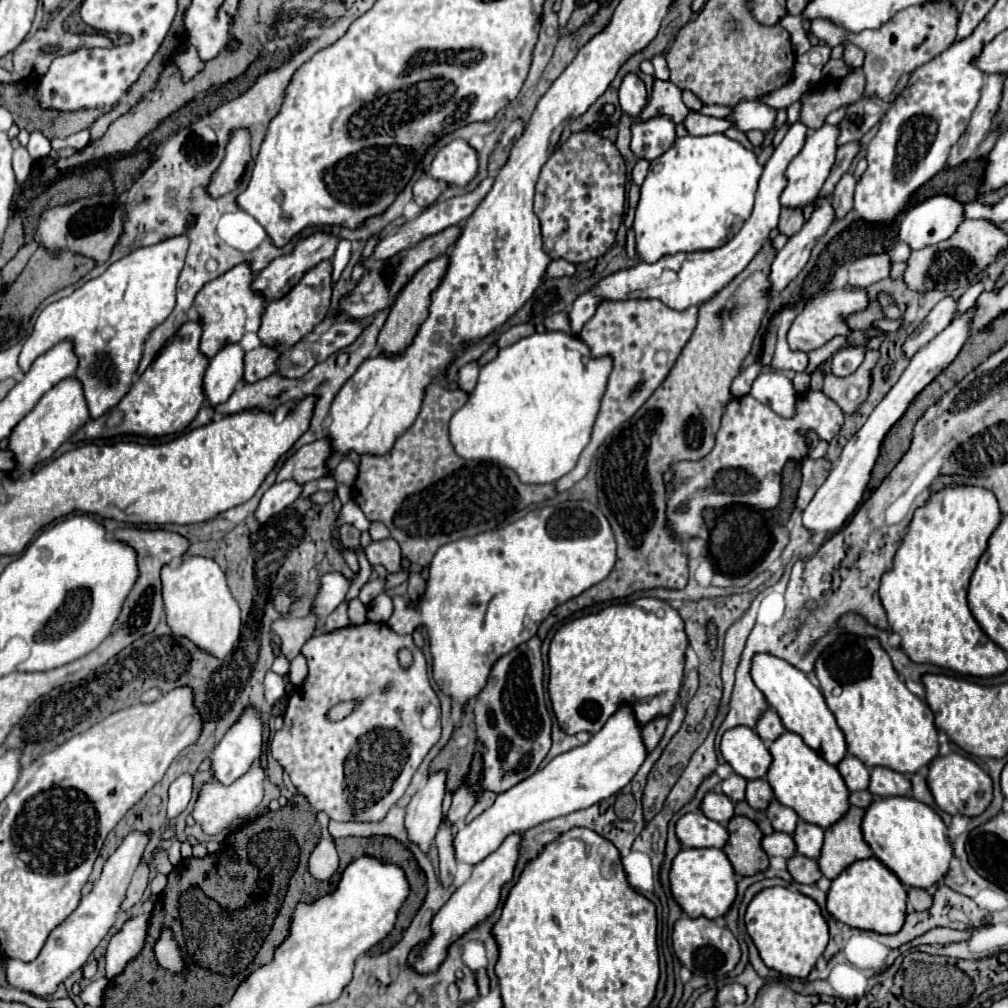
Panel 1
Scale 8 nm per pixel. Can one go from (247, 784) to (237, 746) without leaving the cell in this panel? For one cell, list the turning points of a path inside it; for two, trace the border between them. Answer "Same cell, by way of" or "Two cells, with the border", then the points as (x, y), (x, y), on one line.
Two cells, with the border (215, 780), (221, 781), (224, 785), (230, 785), (238, 777), (246, 774), (256, 759), (262, 758)

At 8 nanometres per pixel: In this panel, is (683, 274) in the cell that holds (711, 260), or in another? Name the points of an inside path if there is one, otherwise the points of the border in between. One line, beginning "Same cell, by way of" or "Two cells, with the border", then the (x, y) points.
Same cell, by way of (696, 268)

